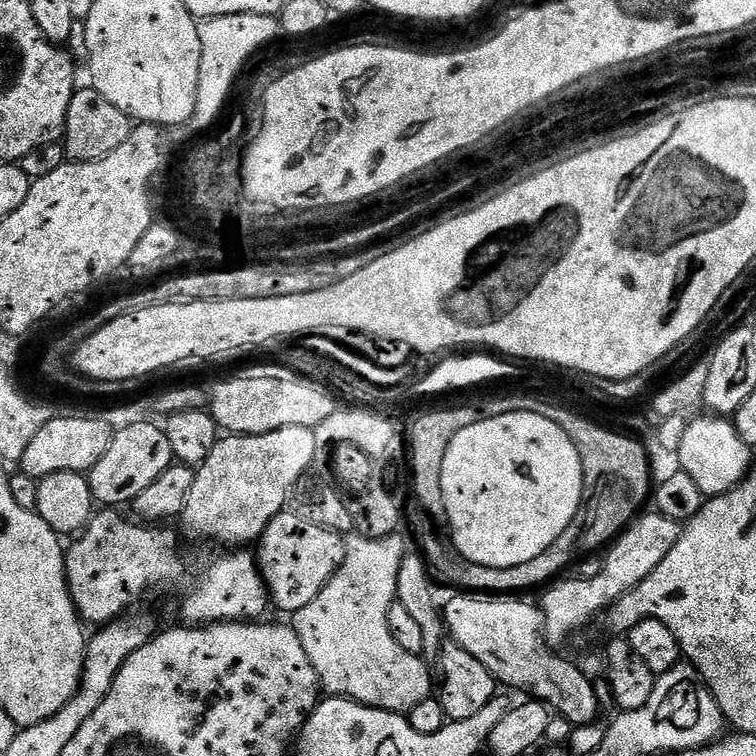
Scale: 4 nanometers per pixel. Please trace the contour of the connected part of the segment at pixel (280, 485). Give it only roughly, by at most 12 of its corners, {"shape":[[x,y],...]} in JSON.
{"shape":[[316,433],[225,435],[182,513],[196,540],[248,546],[313,467]]}

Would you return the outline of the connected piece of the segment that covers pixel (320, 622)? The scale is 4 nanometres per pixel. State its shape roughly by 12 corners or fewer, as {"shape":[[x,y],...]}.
{"shape":[[400,534],[349,535],[291,617],[325,693],[401,714],[433,695],[390,635]]}

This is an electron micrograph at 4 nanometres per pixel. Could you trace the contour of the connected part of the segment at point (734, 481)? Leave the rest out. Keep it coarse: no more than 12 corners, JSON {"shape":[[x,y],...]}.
{"shape":[[689,419],[679,471],[706,498],[741,484],[753,449],[731,419]]}

